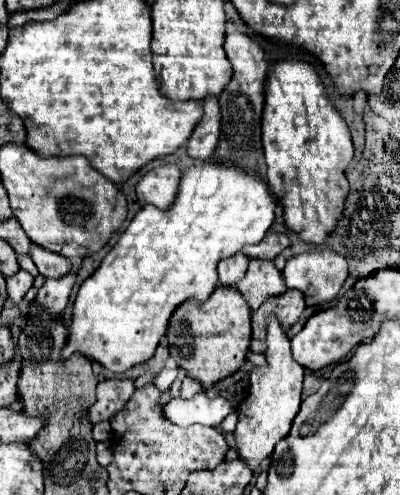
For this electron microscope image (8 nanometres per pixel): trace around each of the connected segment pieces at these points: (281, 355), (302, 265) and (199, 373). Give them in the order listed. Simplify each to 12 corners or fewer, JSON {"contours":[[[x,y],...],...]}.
{"contours":[[[267,324],[267,364],[237,406],[239,458],[255,470],[287,436],[303,366],[287,332]],[[331,248],[291,256],[287,288],[307,304],[329,302],[347,278],[347,260]],[[237,288],[187,300],[169,352],[205,388],[239,370],[251,310]]]}

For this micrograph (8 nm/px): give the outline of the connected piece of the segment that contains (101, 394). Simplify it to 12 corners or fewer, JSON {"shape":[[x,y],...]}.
{"shape":[[131,378],[99,382],[91,424],[109,420],[135,392]]}

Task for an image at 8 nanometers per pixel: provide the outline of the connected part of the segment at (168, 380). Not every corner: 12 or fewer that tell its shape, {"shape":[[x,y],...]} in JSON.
{"shape":[[165,366],[153,384],[169,390],[177,378],[177,368]]}

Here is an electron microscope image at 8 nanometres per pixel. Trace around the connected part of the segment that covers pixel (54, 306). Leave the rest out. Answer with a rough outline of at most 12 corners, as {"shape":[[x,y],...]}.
{"shape":[[75,270],[63,278],[47,278],[37,302],[59,316],[69,302]]}

